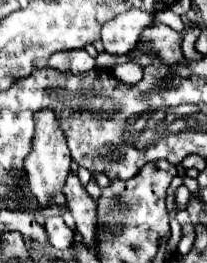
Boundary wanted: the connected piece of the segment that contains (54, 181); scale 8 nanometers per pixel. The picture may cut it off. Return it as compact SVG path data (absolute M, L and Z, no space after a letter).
M45 108L37 116L37 130L35 130L35 140L31 142L31 154L27 156L25 164L25 176L27 176L27 186L31 194L37 198L37 202L45 208L49 208L53 202L53 194L61 192L65 186L67 176L71 174L71 154L67 148L67 142L63 140L63 132L59 132L59 122L55 120L55 114Z

